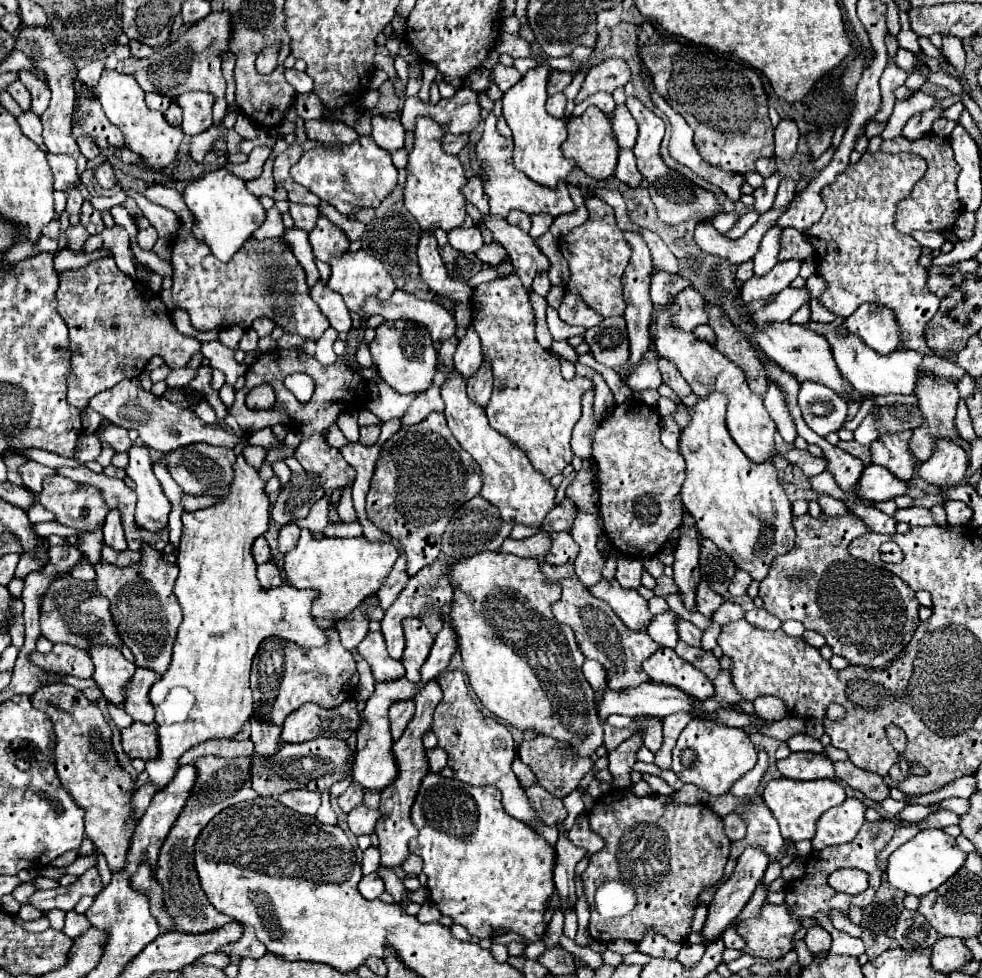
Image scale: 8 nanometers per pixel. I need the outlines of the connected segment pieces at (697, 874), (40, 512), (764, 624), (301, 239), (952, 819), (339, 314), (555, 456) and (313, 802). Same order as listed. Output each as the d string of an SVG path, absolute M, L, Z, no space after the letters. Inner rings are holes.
M618 788L596 800L590 812L590 828L596 834L600 834L606 844L600 852L590 856L590 864L582 874L584 896L590 904L590 926L588 926L590 936L600 942L612 940L638 942L646 932L646 926L650 926L654 932L666 936L672 942L686 942L688 934L692 932L698 896L706 886L712 886L722 878L730 854L730 840L724 834L722 818L716 816L706 804L696 806L672 804L666 796L660 794L638 798L636 794L632 794L630 788ZM610 880L630 884L636 894L634 910L622 918L602 918L594 908L594 892Z
M42 504L32 506L32 510L28 510L26 514L28 514L28 518L32 520L32 524L38 524L38 522L52 522L52 520L54 520L54 514L48 512L46 508L42 508Z
M752 608L750 612L746 612L746 620L752 624L752 626L758 626L758 628L764 628L764 630L776 630L780 628L782 620L772 616L766 608Z
M290 228L290 230L284 232L284 242L288 242L294 256L298 258L298 262L306 270L308 286L312 288L320 280L320 274L318 274L318 268L314 264L314 254L312 254L312 248L310 248L310 242L308 242L308 234L298 230L298 228Z
M938 810L938 812L930 814L926 820L918 822L918 824L924 826L924 828L946 828L950 824L958 824L958 818L960 816L954 814L954 812L950 812L950 810Z
M318 282L310 290L310 296L320 306L320 310L328 316L328 320L336 332L350 332L352 316L350 316L350 310L346 308L342 296L338 296L338 292L334 292L328 286L324 286L322 282Z
M516 274L488 284L480 284L472 294L472 312L474 328L482 340L482 354L490 358L494 372L494 390L486 406L490 426L496 432L512 438L528 454L534 468L538 468L546 478L562 474L564 466L568 466L574 458L574 452L570 450L570 434L582 416L582 394L592 386L592 380L584 376L564 380L560 374L560 362L536 342L534 308L530 304L528 290L522 286Z
M290 790L278 798L284 806L300 812L314 816L318 806L320 806L320 794L318 792L308 792L308 790Z

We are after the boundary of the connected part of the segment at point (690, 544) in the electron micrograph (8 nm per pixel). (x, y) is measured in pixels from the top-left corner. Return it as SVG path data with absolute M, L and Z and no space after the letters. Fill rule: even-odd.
M684 514L682 528L680 528L680 540L678 548L674 552L674 582L680 588L682 602L686 610L696 610L696 586L700 582L700 570L698 570L698 532L694 526L694 520Z

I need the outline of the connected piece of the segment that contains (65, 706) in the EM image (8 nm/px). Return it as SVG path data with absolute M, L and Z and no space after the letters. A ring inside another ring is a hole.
M48 684L48 686L40 688L36 694L32 694L30 698L32 698L32 706L46 712L54 722L56 770L58 770L58 776L60 776L60 782L64 784L64 788L86 810L86 818L84 818L86 820L86 836L104 854L110 870L120 872L126 866L130 836L134 834L134 828L136 828L136 822L132 818L134 808L130 804L136 780L118 764L118 758L116 758L114 748L112 748L112 730L110 730L104 714L80 690L66 686L66 684Z

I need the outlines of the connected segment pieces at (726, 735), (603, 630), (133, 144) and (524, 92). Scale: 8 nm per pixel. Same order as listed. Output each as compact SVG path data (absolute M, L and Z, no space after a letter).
M692 720L680 734L674 750L672 750L672 772L684 782L694 784L700 790L722 796L730 792L732 784L750 772L758 760L756 746L750 736L740 728L728 728L708 720Z
M542 564L542 572L546 574L548 580L560 582L562 584L562 598L552 604L552 612L558 622L570 626L574 630L574 638L578 642L580 652L586 658L598 660L604 670L606 670L606 688L610 690L626 690L626 688L636 688L644 682L650 682L648 674L642 670L642 662L650 658L660 646L648 636L646 628L642 632L630 632L618 616L614 616L614 610L608 604L602 604L592 592L582 588L582 582L574 574L574 566L550 566Z
M104 70L102 78L94 90L94 98L102 104L104 114L108 120L124 134L126 148L140 154L148 168L168 168L178 158L178 146L184 138L180 126L170 126L162 112L150 110L144 102L144 90L136 84L132 76L118 74L116 70Z
M540 64L534 70L528 70L518 84L514 84L508 92L504 92L502 106L504 106L504 120L510 126L512 138L514 138L514 166L522 170L534 182L554 188L574 168L574 160L564 158L560 150L562 142L566 140L564 120L556 120L544 108L548 98L546 84L548 84L550 72L552 68L546 64Z

